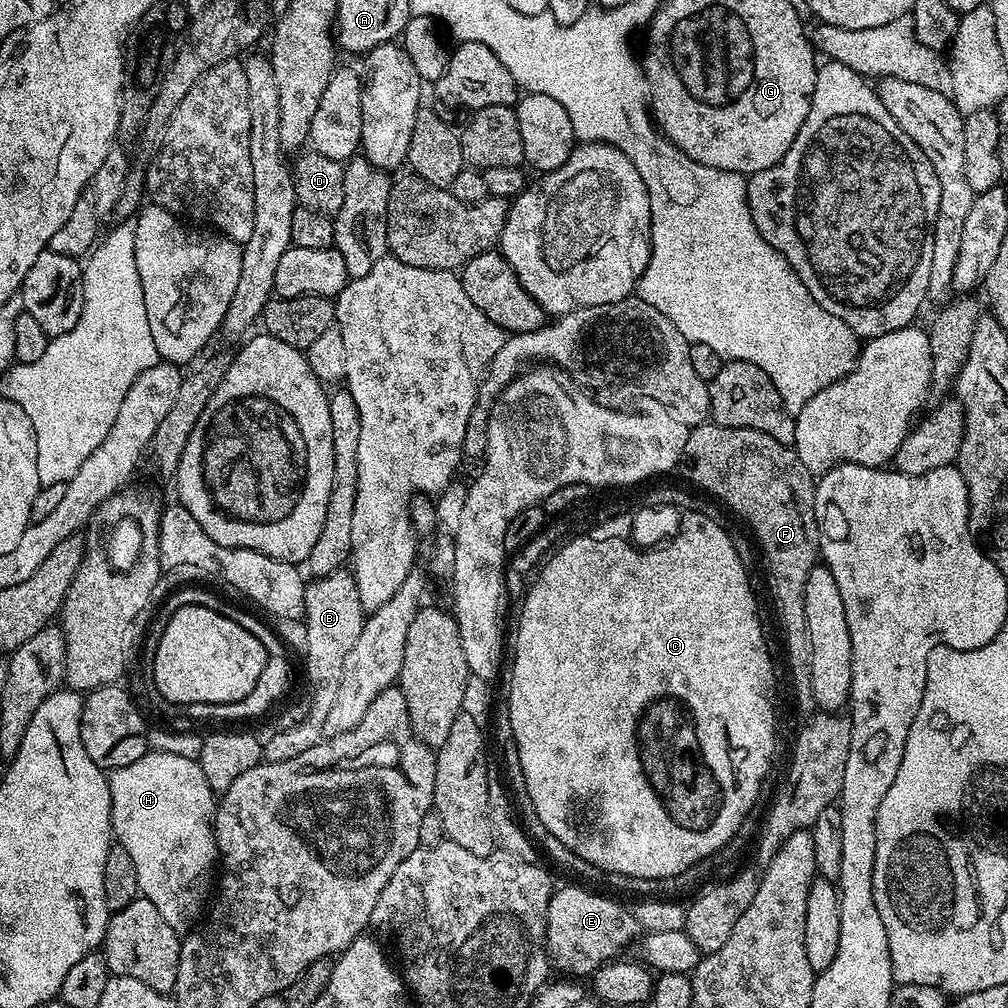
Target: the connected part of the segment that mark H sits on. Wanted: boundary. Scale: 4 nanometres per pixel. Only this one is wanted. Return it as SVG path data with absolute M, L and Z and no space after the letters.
M149 750L142 758L138 758L138 762L111 769L106 780L106 790L112 803L114 840L123 846L126 854L130 854L130 859L134 861L140 896L154 902L154 907L160 911L162 918L166 918L167 924L174 926L176 932L187 934L193 931L209 903L210 893L214 888L212 867L217 867L218 864L214 827L218 800L206 782L206 774L202 774L196 760L182 758L182 754Z

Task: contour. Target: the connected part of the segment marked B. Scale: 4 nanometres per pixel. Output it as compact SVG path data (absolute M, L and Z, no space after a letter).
M347 567L338 569L334 574L317 576L304 590L304 615L306 626L306 650L302 654L304 668L308 671L308 688L312 701L306 718L290 729L273 731L273 736L263 741L262 756L267 762L286 762L286 758L298 758L302 750L310 750L310 746L319 744L325 739L326 717L334 706L334 698L338 694L338 685L342 679L342 666L346 663L346 654L354 642L358 642L358 634L362 634L366 613L358 598L356 579Z

